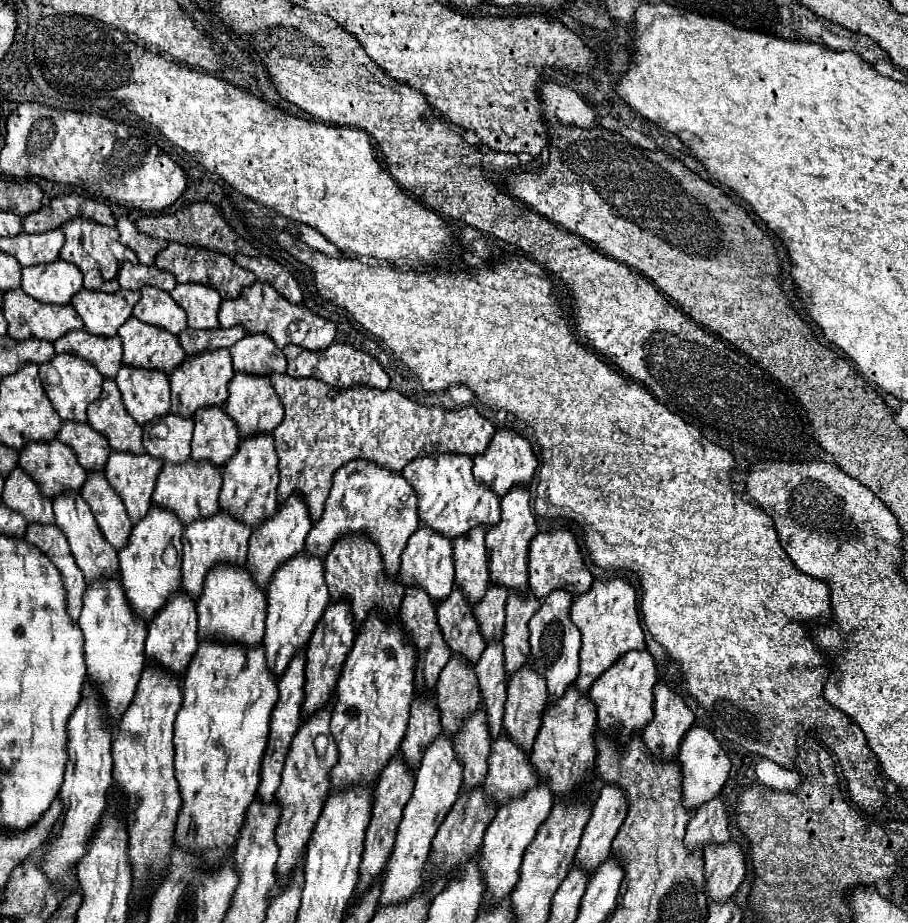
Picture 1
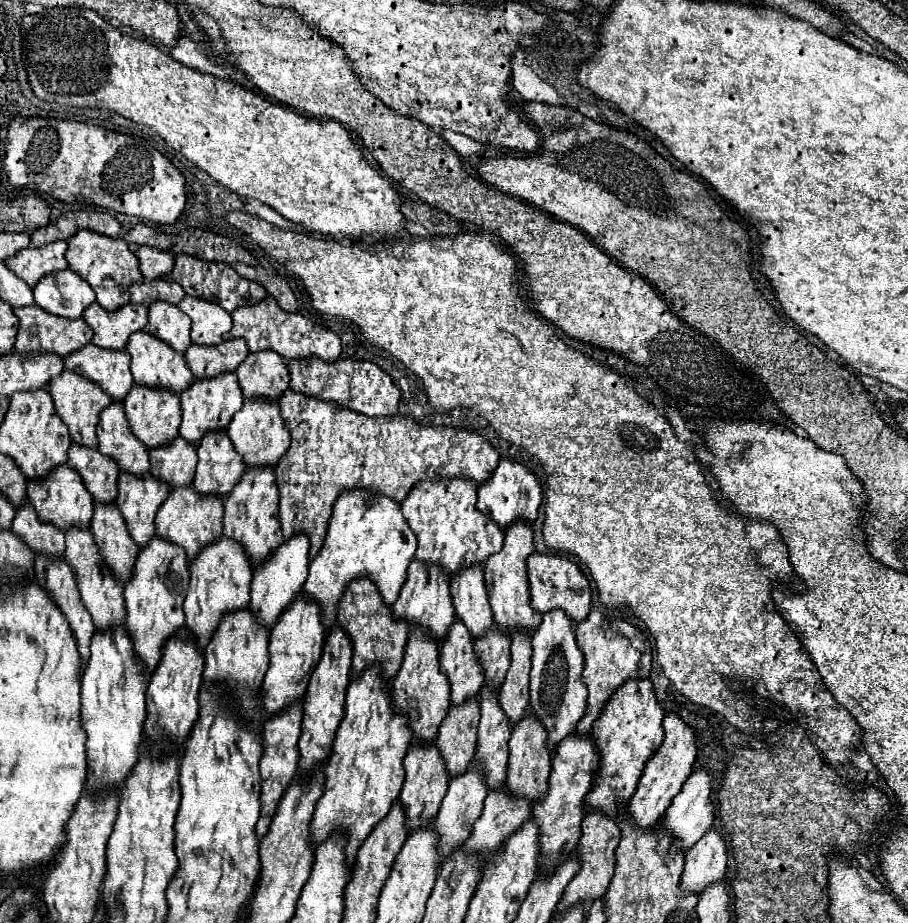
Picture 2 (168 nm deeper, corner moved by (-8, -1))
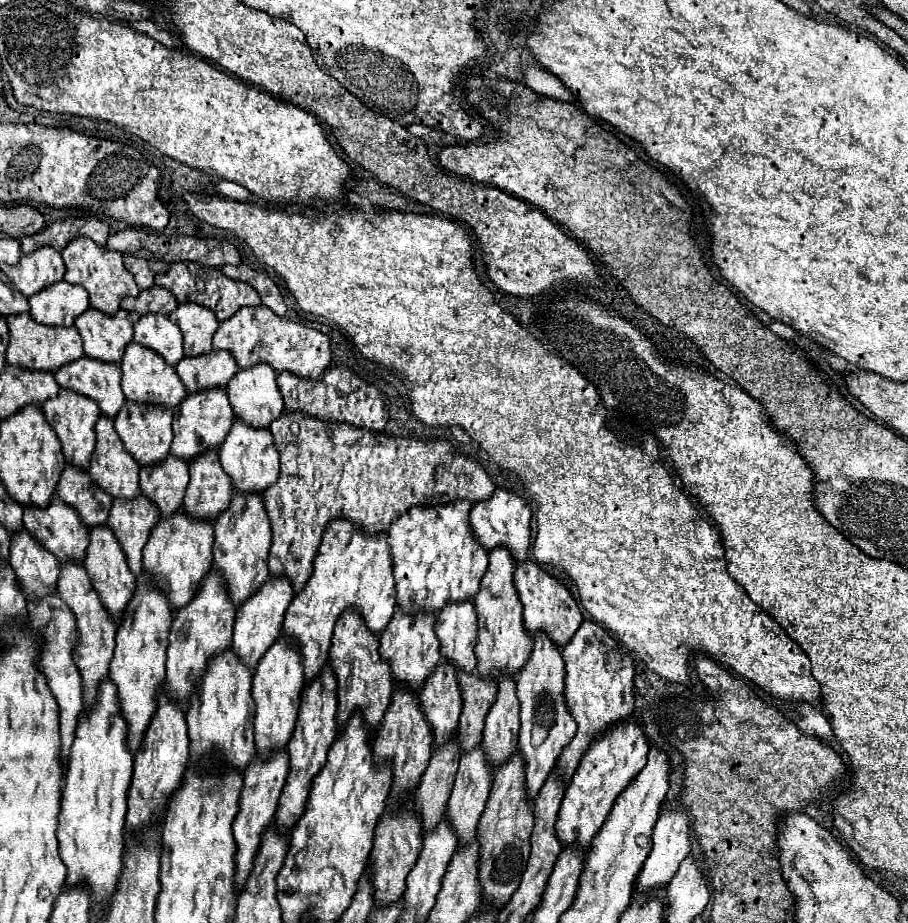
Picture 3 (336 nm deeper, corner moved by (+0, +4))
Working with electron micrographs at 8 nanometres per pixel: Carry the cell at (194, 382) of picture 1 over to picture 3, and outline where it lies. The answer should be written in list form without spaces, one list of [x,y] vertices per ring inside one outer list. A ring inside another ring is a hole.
[[[209,389],[207,393],[189,393],[175,409],[173,409],[173,445],[171,455],[179,459],[193,459],[207,451],[209,447],[219,447],[221,441],[227,437],[229,427],[235,419],[235,413],[231,413],[231,403],[227,401],[225,389]]]

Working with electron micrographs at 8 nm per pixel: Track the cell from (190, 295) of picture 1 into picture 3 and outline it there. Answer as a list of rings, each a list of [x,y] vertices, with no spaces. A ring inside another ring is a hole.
[[[183,303],[169,315],[169,319],[181,329],[185,341],[185,355],[195,357],[211,351],[211,337],[219,327],[215,313],[207,311],[203,305]]]

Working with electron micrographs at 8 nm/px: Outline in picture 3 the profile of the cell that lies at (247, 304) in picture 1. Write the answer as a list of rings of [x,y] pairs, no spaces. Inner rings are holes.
[[[265,305],[239,309],[239,313],[229,317],[229,321],[223,321],[213,335],[213,349],[231,351],[239,367],[269,363],[275,369],[275,373],[291,371],[299,377],[309,379],[319,379],[331,361],[327,335],[315,329],[307,329],[291,319],[279,317],[271,313],[271,309],[267,309]]]

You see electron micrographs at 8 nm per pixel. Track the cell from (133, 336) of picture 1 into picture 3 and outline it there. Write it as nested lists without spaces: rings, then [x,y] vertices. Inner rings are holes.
[[[131,341],[125,349],[125,355],[121,359],[121,371],[123,371],[121,387],[129,401],[175,407],[187,395],[187,391],[183,389],[183,383],[179,381],[179,375],[175,373],[175,367],[167,365],[163,357],[159,357],[159,353],[151,353],[151,349],[143,349],[143,345],[135,341]]]

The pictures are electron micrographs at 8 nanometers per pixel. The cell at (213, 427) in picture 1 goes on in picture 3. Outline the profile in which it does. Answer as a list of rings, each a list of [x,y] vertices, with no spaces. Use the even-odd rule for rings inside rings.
[[[209,449],[189,461],[191,481],[183,499],[183,509],[191,517],[213,519],[223,509],[227,509],[233,485],[231,477],[223,471],[219,463],[217,449]]]

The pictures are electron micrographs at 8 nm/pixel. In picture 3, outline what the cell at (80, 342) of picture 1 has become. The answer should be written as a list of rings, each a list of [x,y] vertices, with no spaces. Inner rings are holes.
[[[81,357],[79,361],[71,361],[71,365],[63,365],[63,369],[55,373],[55,381],[59,387],[73,389],[97,401],[101,413],[109,417],[115,417],[125,403],[121,391],[121,369],[117,363]]]

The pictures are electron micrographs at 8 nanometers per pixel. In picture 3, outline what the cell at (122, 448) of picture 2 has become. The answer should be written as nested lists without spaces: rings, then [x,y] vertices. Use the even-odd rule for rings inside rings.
[[[101,415],[95,425],[95,433],[97,433],[97,445],[91,455],[91,463],[89,463],[91,479],[113,497],[121,497],[121,499],[137,497],[141,493],[141,489],[139,489],[139,463],[129,455],[129,451],[125,451],[121,439],[113,427],[113,419]]]

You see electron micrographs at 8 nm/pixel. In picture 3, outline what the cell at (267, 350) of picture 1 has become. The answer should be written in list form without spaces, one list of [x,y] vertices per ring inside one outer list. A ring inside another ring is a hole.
[[[255,365],[251,369],[239,369],[235,377],[227,383],[227,395],[235,415],[249,423],[251,427],[269,427],[273,419],[277,419],[283,411],[283,397],[277,387],[277,375],[269,365]]]

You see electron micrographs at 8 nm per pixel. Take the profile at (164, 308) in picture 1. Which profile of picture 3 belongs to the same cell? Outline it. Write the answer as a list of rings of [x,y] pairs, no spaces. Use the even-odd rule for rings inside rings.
[[[147,313],[135,323],[133,341],[157,351],[169,365],[177,365],[183,359],[183,335],[177,325],[163,313]]]

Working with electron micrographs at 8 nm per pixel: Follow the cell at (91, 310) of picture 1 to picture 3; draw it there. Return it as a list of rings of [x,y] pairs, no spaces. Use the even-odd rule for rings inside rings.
[[[93,307],[75,319],[75,327],[81,333],[85,355],[109,363],[119,363],[127,343],[133,339],[133,325],[137,313],[119,311],[117,315],[105,315]]]

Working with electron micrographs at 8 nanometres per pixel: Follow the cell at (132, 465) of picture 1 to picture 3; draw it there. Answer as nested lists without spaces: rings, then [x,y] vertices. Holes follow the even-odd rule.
[[[139,495],[135,501],[113,501],[107,525],[111,525],[115,537],[119,539],[133,575],[139,575],[139,571],[143,569],[141,549],[147,543],[149,533],[159,517],[161,513],[155,503],[151,503],[143,495]]]

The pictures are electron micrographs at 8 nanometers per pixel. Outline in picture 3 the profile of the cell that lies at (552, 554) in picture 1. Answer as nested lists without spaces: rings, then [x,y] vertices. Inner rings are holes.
[[[523,561],[515,567],[515,587],[519,593],[519,599],[523,603],[523,619],[525,619],[525,627],[529,629],[529,633],[535,631],[545,631],[559,647],[565,647],[567,641],[573,637],[573,633],[579,629],[583,615],[571,595],[571,591],[565,587],[563,581],[555,579],[553,575],[545,573],[539,565],[535,565],[533,561]]]

